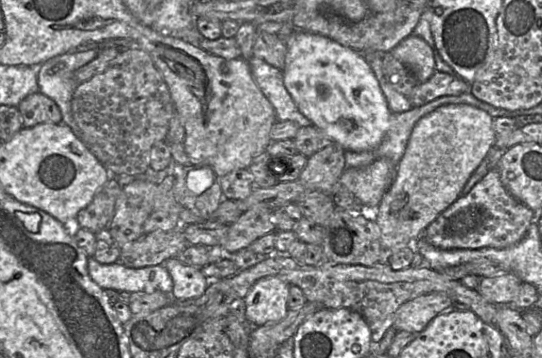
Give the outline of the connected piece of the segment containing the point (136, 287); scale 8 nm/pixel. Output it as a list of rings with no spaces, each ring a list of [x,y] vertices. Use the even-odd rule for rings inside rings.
[[[89,257],[88,273],[103,289],[130,293],[152,293],[160,290],[172,296],[173,281],[163,264],[129,268],[120,262],[101,264],[93,257]]]

